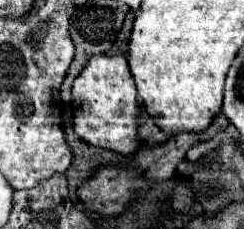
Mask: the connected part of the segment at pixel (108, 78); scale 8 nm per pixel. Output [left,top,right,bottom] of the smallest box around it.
[72,55,140,155]

